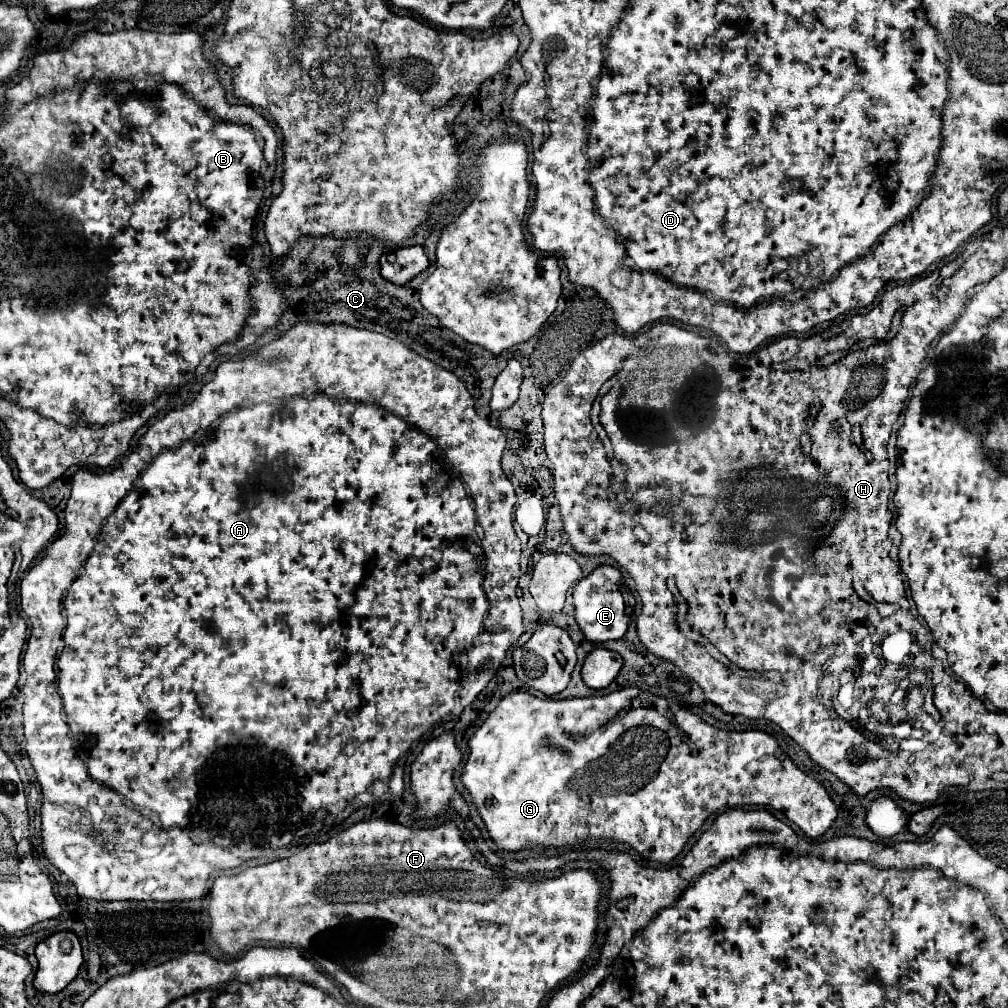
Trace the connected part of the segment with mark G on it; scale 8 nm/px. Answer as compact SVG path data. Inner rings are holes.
M635 686L623 688L605 696L589 696L589 698L567 698L567 700L549 700L549 698L537 698L529 692L509 692L507 696L501 698L497 708L487 716L485 724L473 734L469 740L469 758L465 762L465 768L461 772L461 782L469 790L473 804L477 806L485 828L489 830L489 836L495 840L497 848L503 852L519 852L527 850L533 846L545 846L545 848L563 848L571 846L575 840L583 842L587 838L593 840L613 840L621 844L629 844L633 850L639 852L639 856L647 860L655 860L661 864L671 862L687 844L693 832L697 832L703 822L715 812L725 806L771 806L775 810L785 812L791 822L795 822L809 838L819 838L825 834L831 824L837 818L837 806L825 792L825 788L811 776L803 774L787 754L781 752L779 744L775 742L773 736L761 732L761 730L747 730L747 732L729 732L729 730L719 730L707 722L703 722L699 716L693 712L685 710L679 706L679 702L653 696L649 692L643 692Z

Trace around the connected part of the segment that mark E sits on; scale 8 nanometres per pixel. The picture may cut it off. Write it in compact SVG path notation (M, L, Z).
M599 566L589 576L581 578L573 590L575 602L575 620L581 626L583 634L591 642L619 640L629 628L629 606L621 588L621 572L613 566Z

